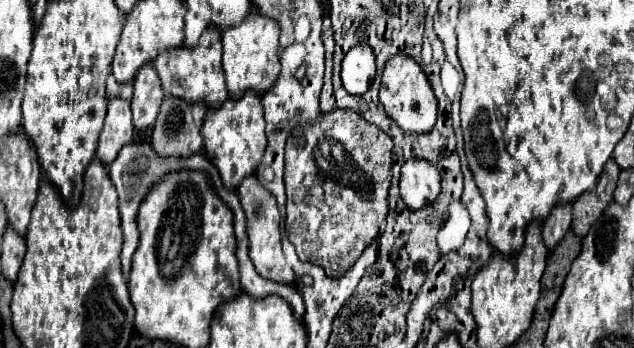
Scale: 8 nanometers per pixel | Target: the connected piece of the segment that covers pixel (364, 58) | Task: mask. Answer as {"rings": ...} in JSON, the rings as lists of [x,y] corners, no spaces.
{"rings":[[[368,45],[352,47],[342,61],[342,83],[350,95],[362,95],[374,81],[376,63]]]}

